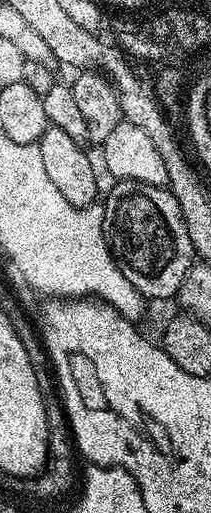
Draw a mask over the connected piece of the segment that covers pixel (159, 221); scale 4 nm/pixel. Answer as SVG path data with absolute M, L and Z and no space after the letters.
M117 180L116 186L108 193L108 198L102 201L102 208L104 211L104 235L108 243L109 249L112 251L112 259L116 266L122 271L122 275L126 275L126 279L130 279L130 283L138 292L140 296L145 299L151 297L168 297L175 294L182 287L182 283L186 279L188 269L194 264L194 254L192 251L192 244L190 243L190 235L186 231L186 223L182 219L182 211L178 207L178 199L174 199L174 195L169 193L167 188L159 185L147 185L141 181L122 181Z

